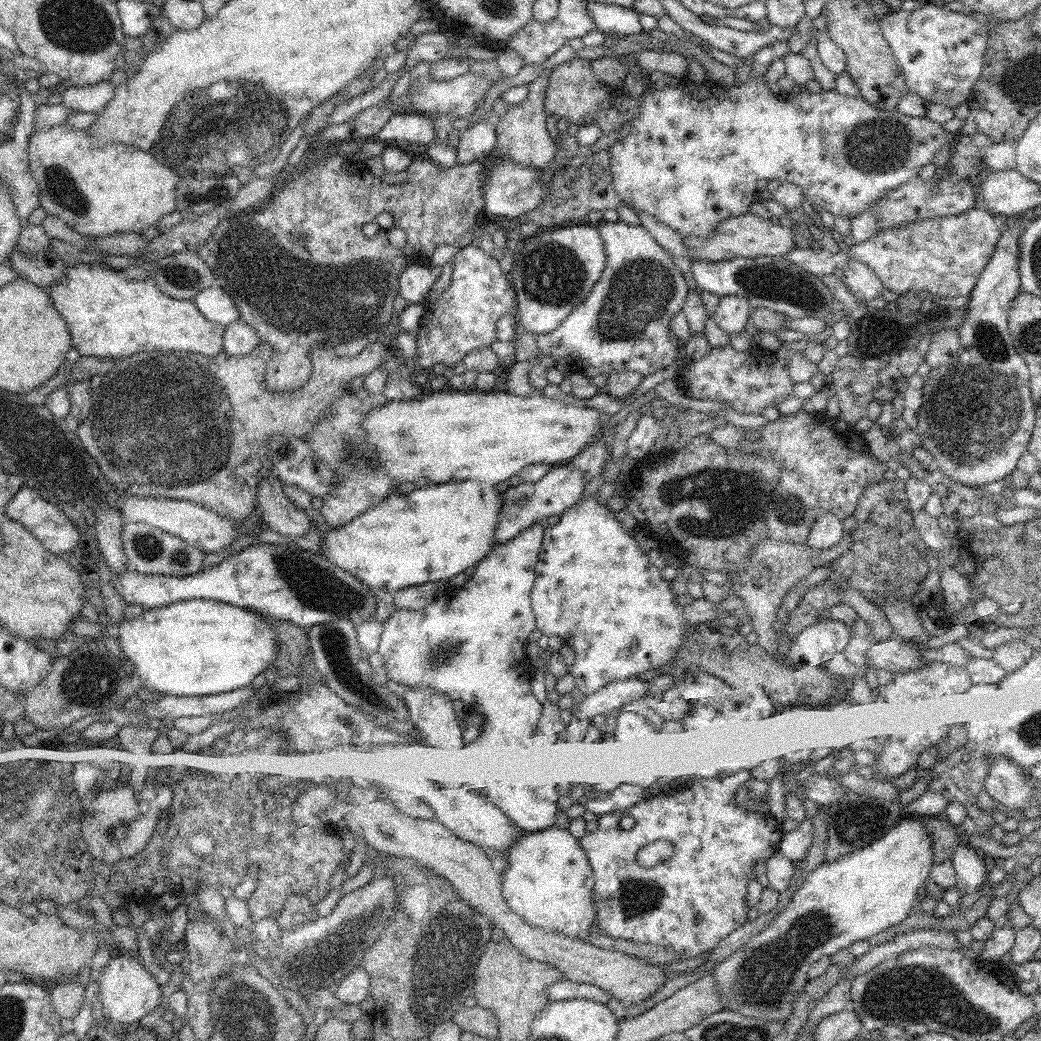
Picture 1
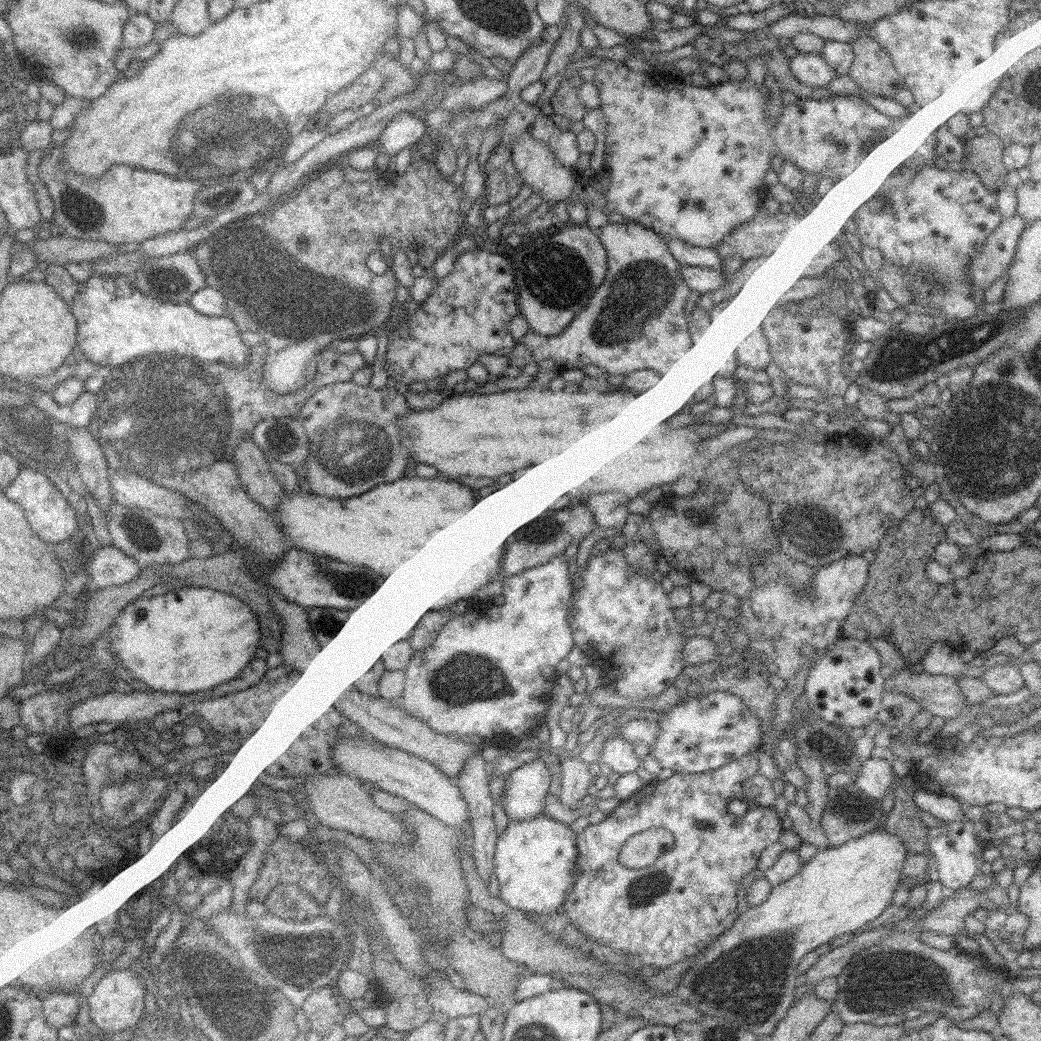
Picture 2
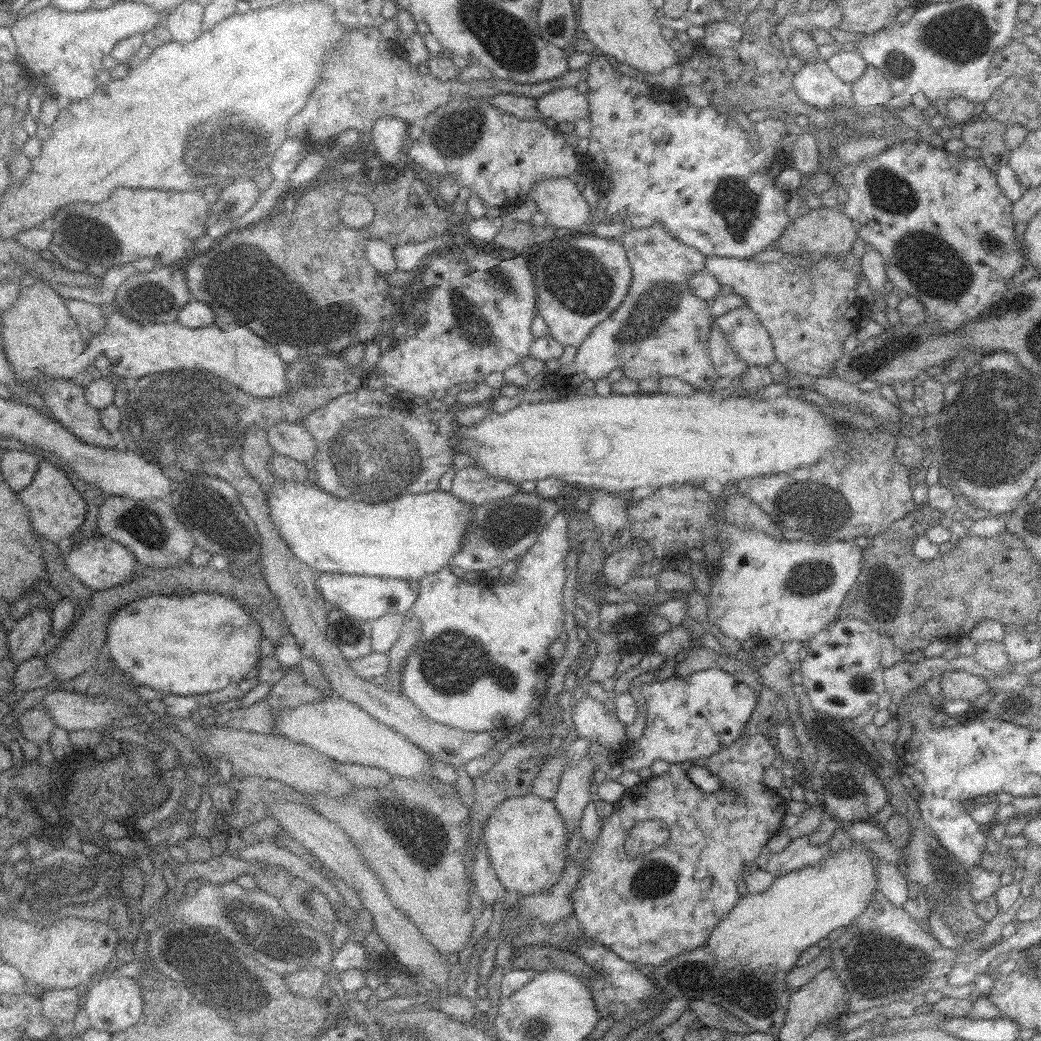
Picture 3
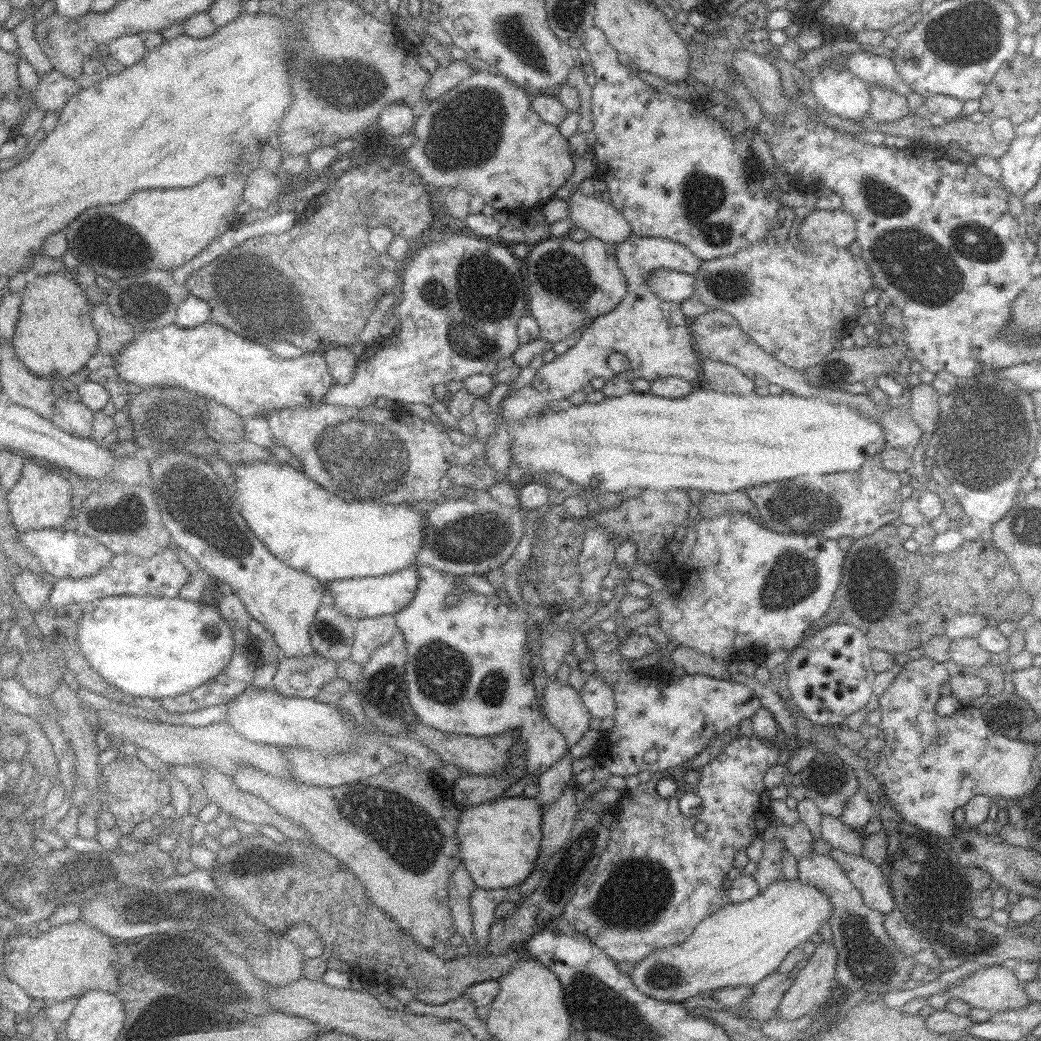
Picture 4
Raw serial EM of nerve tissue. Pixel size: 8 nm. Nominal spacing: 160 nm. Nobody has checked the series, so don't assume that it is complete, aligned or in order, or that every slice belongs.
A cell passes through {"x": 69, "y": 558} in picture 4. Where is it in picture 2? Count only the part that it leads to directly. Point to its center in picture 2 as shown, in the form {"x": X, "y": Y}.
{"x": 109, "y": 568}

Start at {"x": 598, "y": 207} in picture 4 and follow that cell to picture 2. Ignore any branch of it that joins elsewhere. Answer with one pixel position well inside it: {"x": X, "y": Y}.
{"x": 536, "y": 166}

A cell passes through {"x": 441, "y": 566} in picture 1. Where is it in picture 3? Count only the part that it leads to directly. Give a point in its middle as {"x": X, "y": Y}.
{"x": 417, "y": 535}

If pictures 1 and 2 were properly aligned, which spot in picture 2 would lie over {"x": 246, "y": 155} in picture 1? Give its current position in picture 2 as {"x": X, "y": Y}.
{"x": 252, "y": 164}

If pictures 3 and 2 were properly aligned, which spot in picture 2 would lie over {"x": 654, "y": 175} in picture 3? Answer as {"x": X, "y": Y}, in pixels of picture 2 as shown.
{"x": 649, "y": 156}

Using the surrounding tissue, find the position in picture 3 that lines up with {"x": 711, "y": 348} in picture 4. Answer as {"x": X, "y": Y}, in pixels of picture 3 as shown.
{"x": 721, "y": 345}

